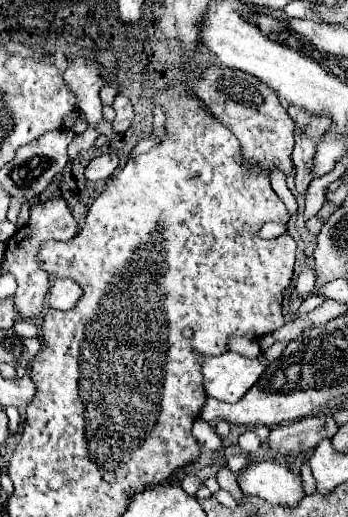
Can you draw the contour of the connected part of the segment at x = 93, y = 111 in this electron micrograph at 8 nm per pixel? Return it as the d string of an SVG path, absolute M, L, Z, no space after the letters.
M70 60L68 70L64 72L64 82L76 94L78 110L86 116L88 124L96 124L102 118L102 104L100 104L100 88L104 80L100 78L100 70L92 60Z

